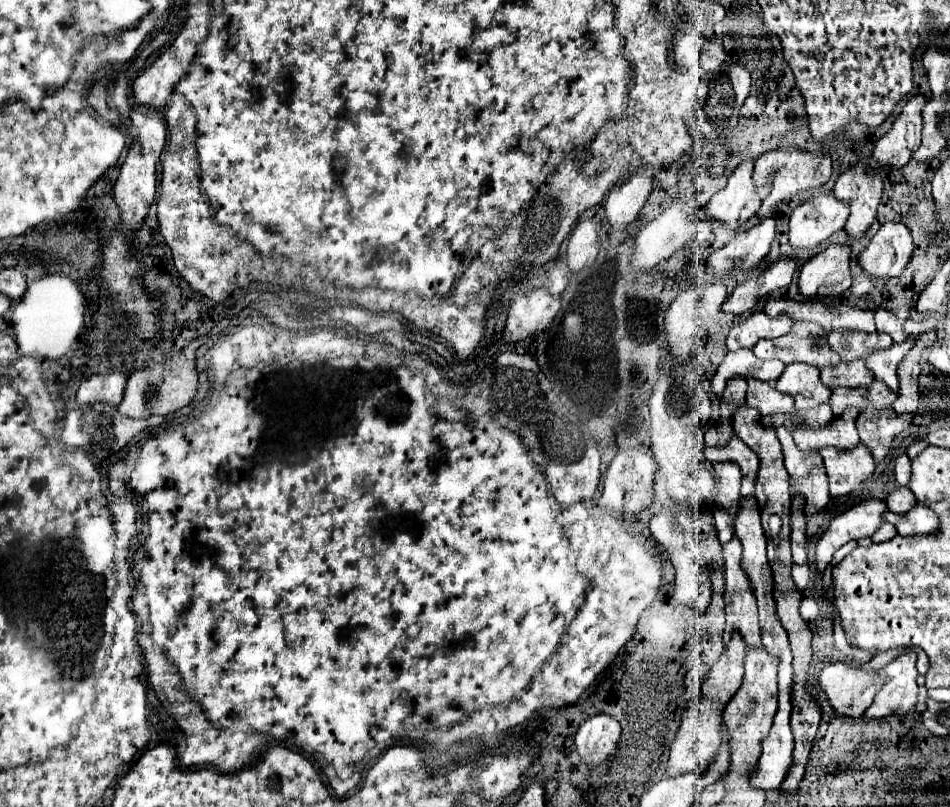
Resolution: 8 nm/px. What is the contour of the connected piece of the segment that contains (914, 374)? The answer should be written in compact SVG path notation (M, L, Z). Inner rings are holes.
M921 336L917 340L917 346L899 364L899 396L891 404L891 408L895 408L895 412L899 414L915 414L919 408L919 352L923 352L931 344L931 338Z

